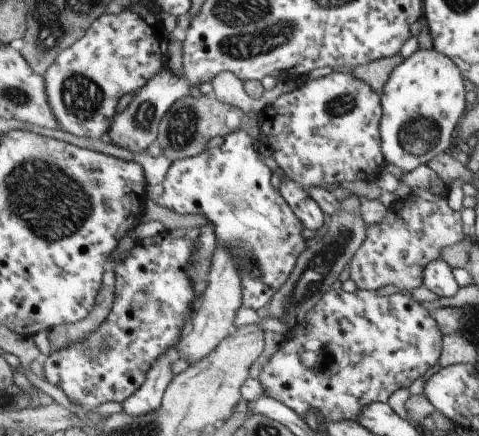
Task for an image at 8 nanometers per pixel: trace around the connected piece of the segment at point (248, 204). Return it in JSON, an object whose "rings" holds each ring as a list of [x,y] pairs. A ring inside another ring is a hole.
{"rings":[[[237,128],[233,134],[229,134],[224,139],[220,146],[211,147],[191,159],[175,161],[162,183],[165,195],[159,204],[181,215],[199,213],[214,224],[218,244],[227,247],[229,253],[233,253],[237,259],[241,281],[243,281],[243,305],[253,310],[261,309],[270,303],[295,271],[299,257],[310,249],[305,244],[307,238],[301,235],[305,225],[293,211],[287,199],[283,197],[280,189],[273,188],[271,175],[273,171],[261,159],[259,151],[255,149],[253,138],[245,130]]]}

